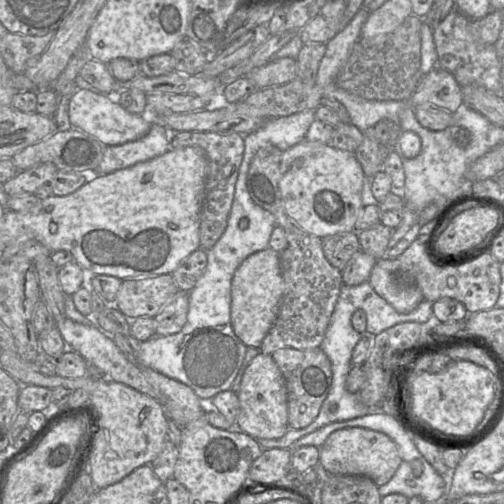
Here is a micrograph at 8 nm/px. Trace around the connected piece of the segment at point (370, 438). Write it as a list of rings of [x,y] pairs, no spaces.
[[[347,427],[329,435],[320,447],[319,463],[328,474],[365,476],[382,486],[393,477],[401,458],[395,442],[386,434],[362,427]]]

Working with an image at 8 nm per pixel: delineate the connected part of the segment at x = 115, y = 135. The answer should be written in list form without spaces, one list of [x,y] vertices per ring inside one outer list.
[[[78,88],[71,96],[68,109],[72,127],[90,134],[106,146],[121,145],[142,138],[150,130],[153,119],[148,115],[126,111],[113,95],[104,95],[93,89]]]

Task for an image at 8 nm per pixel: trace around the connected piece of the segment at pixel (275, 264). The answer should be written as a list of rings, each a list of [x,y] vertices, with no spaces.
[[[267,247],[249,255],[236,269],[231,283],[231,325],[235,335],[247,346],[259,348],[273,326],[284,292],[279,253]]]

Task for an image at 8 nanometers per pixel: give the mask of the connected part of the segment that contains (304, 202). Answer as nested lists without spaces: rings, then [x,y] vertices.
[[[302,140],[282,153],[279,191],[285,210],[304,231],[323,238],[351,232],[362,213],[364,173],[354,152]]]

